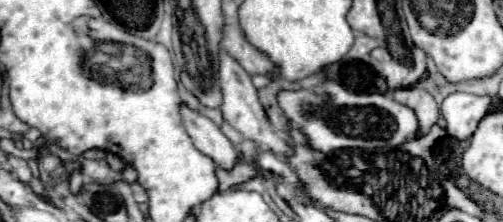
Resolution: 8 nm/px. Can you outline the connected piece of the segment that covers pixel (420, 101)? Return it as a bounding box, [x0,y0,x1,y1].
[393,86,439,132]

